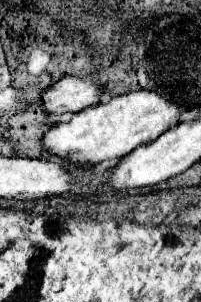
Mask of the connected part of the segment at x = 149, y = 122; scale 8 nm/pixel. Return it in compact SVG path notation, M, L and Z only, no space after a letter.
M150 90L114 96L104 104L88 106L82 112L76 112L68 122L48 128L48 132L42 136L42 150L74 168L92 168L100 162L130 154L136 146L140 146L140 142L158 138L164 130L170 130L178 124L184 110L184 106L178 106L172 100L166 100L162 94Z

